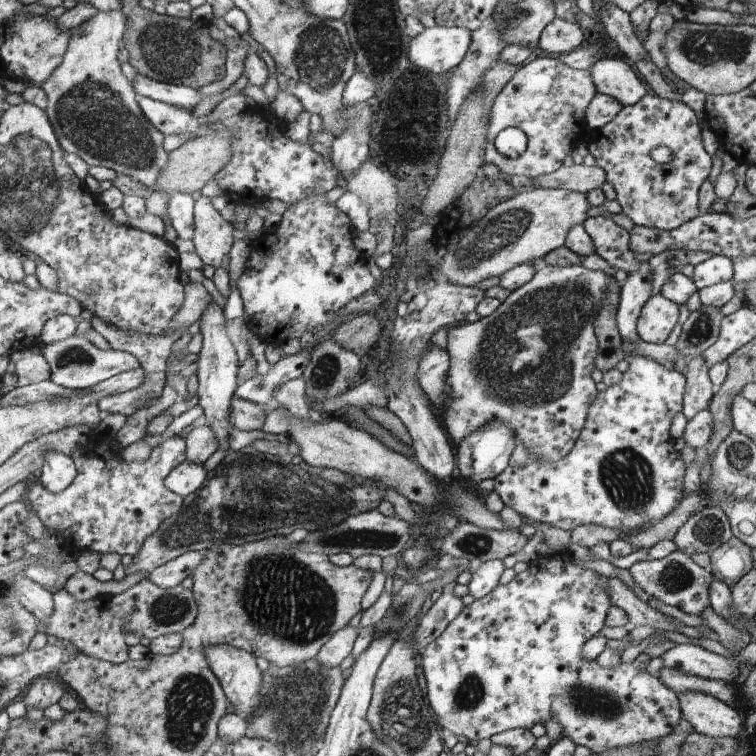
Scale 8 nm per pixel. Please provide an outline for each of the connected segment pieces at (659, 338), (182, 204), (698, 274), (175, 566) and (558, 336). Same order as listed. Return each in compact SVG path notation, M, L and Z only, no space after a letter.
M660 293L645 306L639 322L641 338L651 343L664 343L678 322L678 304Z
M170 193L170 212L176 230L184 240L195 240L197 235L196 205L197 202L188 193Z
M715 255L694 266L692 280L697 290L733 280L733 262L730 257Z
M210 549L184 553L168 564L157 568L150 578L162 588L169 589L180 586L188 576L193 576L198 567L203 565Z
M544 265L536 276L525 286L510 293L503 301L502 306L490 317L482 317L476 322L464 321L460 327L451 327L449 333L448 349L451 352L451 369L447 380L447 403L443 411L445 428L460 446L471 434L478 432L482 427L496 419L503 420L517 432L517 449L513 454L512 465L526 465L535 459L546 461L561 461L566 458L581 440L583 430L589 420L592 405L598 400L601 393L594 380L594 370L597 368L597 356L600 353L601 342L597 333L597 318L609 296L609 286L613 284L614 277L606 272L590 270L584 265L569 267L555 267Z

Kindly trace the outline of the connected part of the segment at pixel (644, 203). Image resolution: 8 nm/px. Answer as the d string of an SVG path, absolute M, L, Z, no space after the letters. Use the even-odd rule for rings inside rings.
M649 92L637 105L625 106L622 112L609 125L602 127L589 146L590 152L609 174L608 182L617 191L617 200L624 213L631 217L636 225L671 231L698 217L700 211L700 190L704 180L710 174L712 162L702 146L702 132L696 120L696 114L682 104L682 101L671 101L662 98L658 93ZM660 146L666 146L672 153L672 160L660 164L652 158L652 152Z

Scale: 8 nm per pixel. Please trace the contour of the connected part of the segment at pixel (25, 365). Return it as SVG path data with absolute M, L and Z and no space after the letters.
M26 348L23 351L18 351L13 356L14 365L13 369L19 374L20 386L28 386L34 383L41 383L45 380L53 378L53 370L49 360L45 357L45 354L38 352L37 348Z

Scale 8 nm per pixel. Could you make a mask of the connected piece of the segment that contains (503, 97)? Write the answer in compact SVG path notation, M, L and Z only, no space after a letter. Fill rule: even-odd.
M533 56L497 98L489 130L487 162L498 166L500 172L532 179L558 172L564 166L564 160L589 134L587 114L598 93L591 70L574 68L561 57ZM508 127L522 129L529 136L528 150L520 158L503 155L497 147L497 138Z

